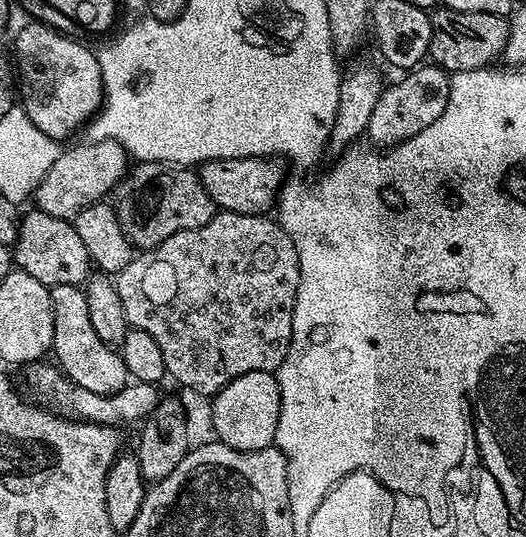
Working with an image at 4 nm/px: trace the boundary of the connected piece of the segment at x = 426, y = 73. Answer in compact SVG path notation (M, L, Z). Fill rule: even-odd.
M422 64L403 73L395 86L387 85L382 91L376 108L372 108L372 120L368 120L365 137L374 142L383 142L389 148L424 132L428 124L436 124L448 108L450 99L450 74L433 64Z

